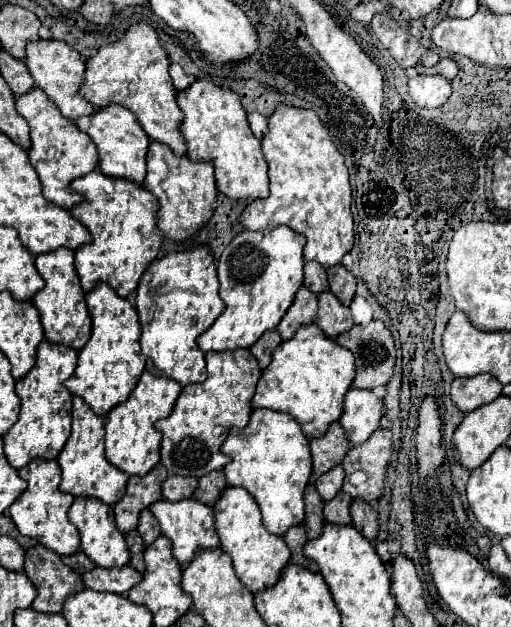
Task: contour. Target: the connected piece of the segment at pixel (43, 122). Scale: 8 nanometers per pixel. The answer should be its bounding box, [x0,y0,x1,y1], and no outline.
[16,87,98,209]

